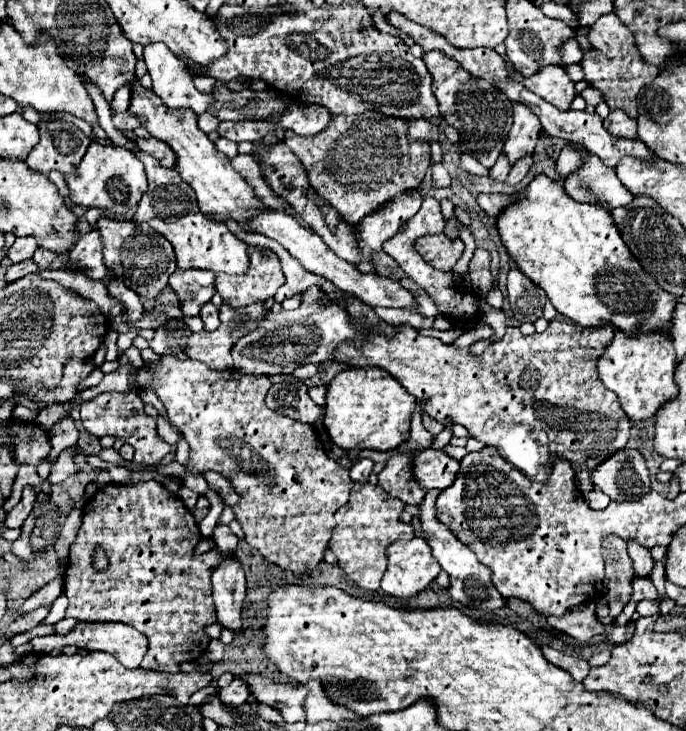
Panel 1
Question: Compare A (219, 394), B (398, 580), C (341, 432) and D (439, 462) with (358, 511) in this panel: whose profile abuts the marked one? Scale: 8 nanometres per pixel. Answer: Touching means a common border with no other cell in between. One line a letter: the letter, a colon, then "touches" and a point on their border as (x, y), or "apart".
A: touches (336, 511)
B: touches (387, 556)
C: apart
D: apart

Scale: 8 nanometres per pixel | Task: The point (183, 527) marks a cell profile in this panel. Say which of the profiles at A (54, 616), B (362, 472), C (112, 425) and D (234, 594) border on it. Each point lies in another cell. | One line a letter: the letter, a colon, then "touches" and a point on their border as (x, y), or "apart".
A: touches (68, 603)
B: apart
C: apart
D: touches (211, 590)

